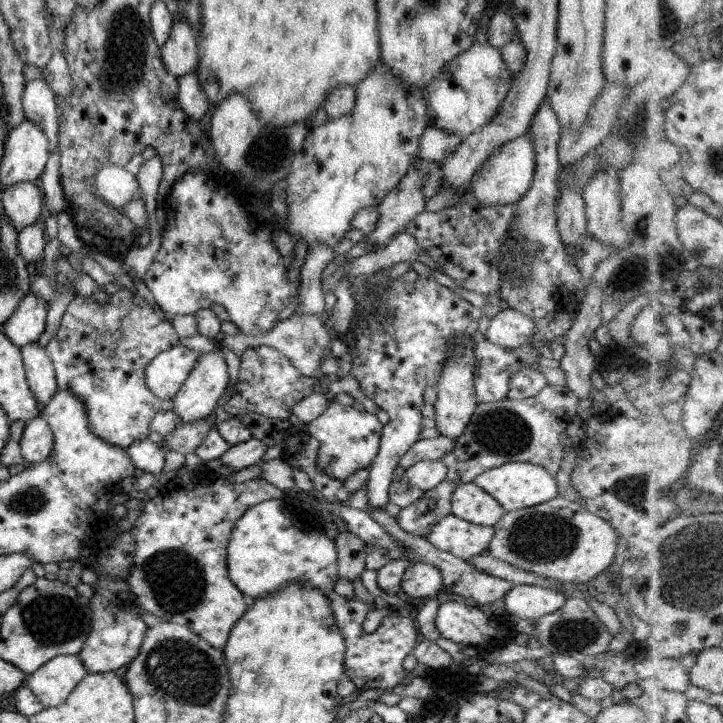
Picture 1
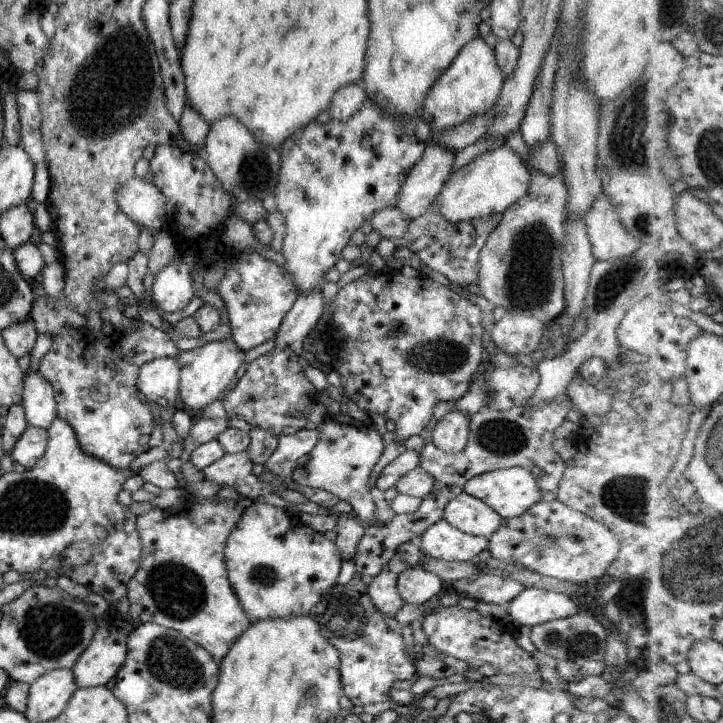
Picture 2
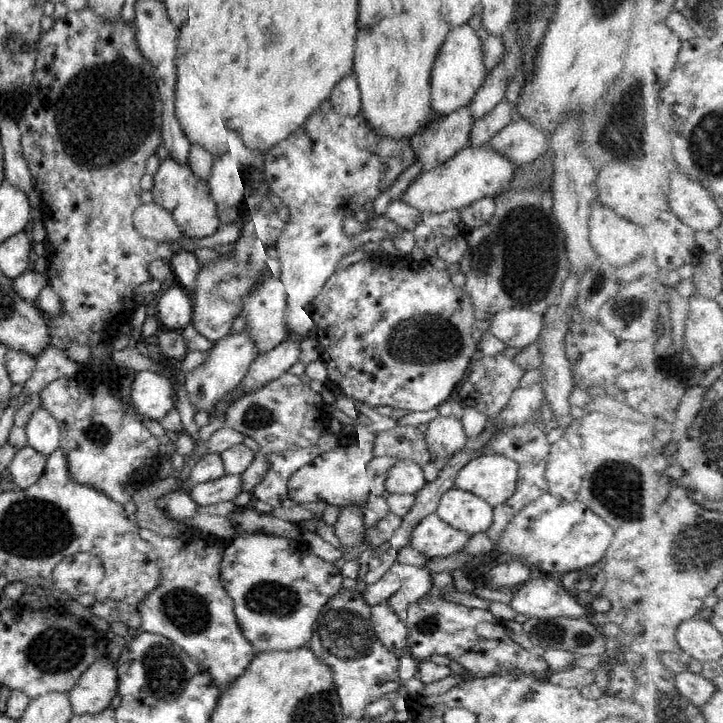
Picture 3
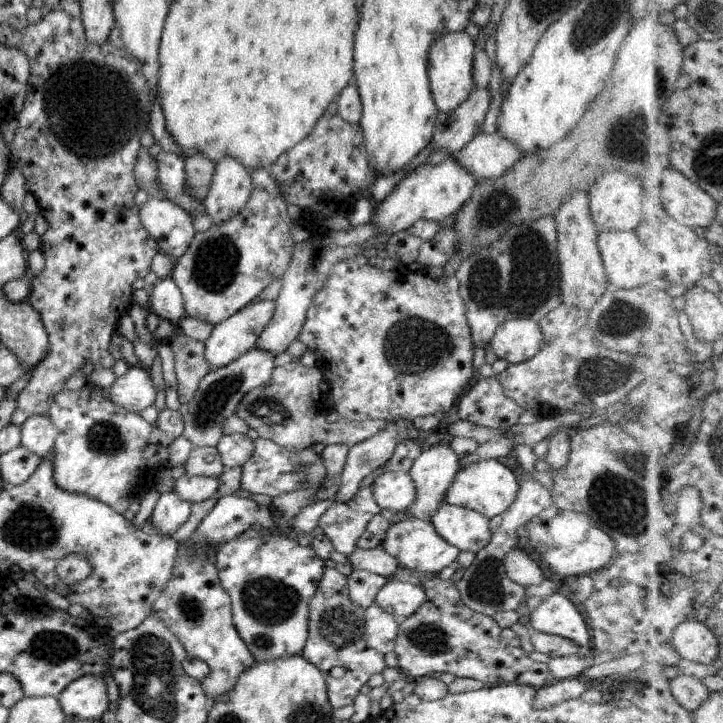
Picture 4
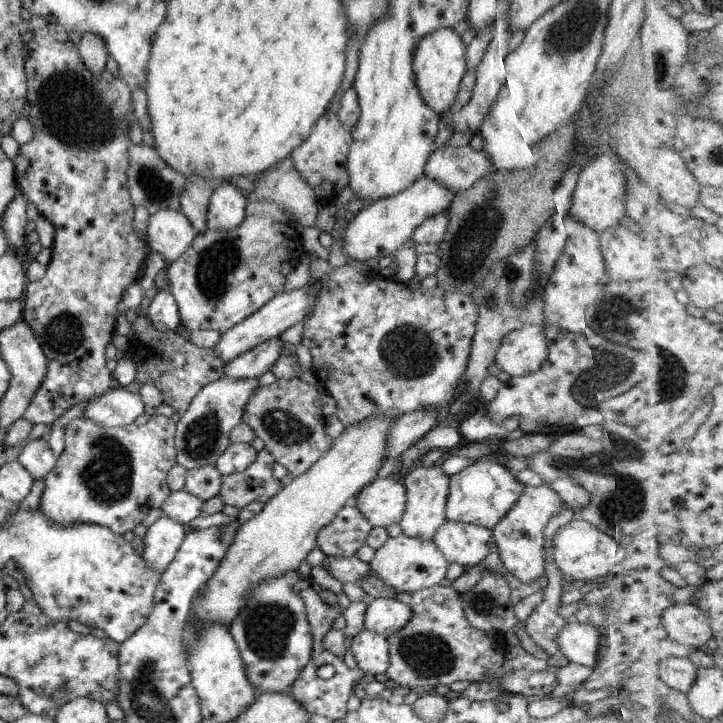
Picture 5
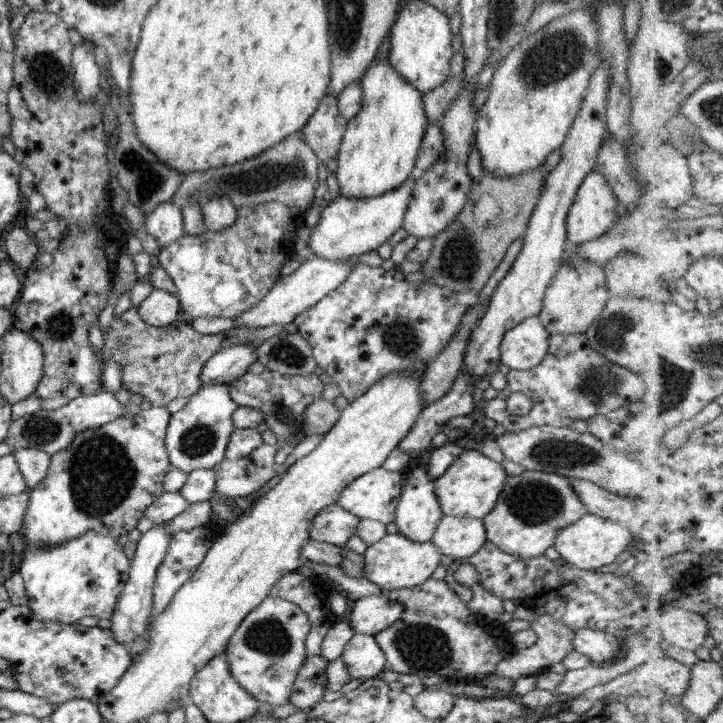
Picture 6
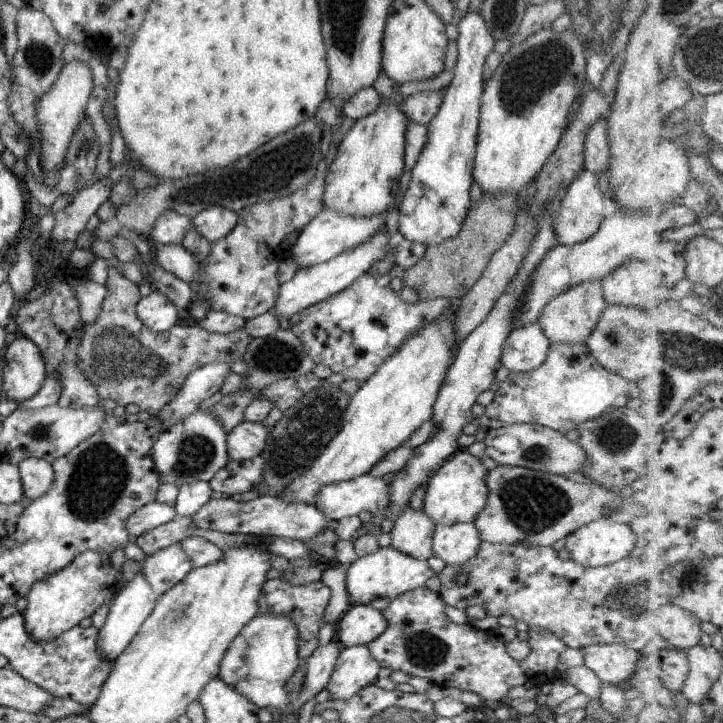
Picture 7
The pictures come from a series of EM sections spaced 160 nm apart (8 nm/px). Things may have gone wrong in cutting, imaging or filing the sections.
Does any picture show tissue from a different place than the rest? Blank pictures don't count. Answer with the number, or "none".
none

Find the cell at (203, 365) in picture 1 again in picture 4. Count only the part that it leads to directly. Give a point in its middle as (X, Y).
(238, 334)

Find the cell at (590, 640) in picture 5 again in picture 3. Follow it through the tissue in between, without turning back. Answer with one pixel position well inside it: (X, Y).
(542, 597)

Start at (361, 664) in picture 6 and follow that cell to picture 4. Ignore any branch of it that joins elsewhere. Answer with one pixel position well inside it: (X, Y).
(380, 628)

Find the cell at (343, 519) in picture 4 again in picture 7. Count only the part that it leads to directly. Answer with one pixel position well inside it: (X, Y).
(266, 516)

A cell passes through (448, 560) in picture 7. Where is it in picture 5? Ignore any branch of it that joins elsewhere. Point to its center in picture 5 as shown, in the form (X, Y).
(459, 542)

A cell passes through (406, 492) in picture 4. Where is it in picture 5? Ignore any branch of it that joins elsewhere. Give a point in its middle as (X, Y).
(382, 502)

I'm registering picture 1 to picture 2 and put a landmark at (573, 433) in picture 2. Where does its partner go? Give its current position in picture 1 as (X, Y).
(573, 433)

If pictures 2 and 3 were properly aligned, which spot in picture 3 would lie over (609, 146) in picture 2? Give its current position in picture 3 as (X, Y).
(606, 135)

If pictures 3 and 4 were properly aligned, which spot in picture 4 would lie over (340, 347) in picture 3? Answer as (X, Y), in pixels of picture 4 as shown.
(343, 358)

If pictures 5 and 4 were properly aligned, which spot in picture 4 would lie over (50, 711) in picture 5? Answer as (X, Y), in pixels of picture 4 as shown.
(48, 701)

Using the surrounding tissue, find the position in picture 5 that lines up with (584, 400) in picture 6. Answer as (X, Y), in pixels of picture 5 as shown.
(586, 410)

